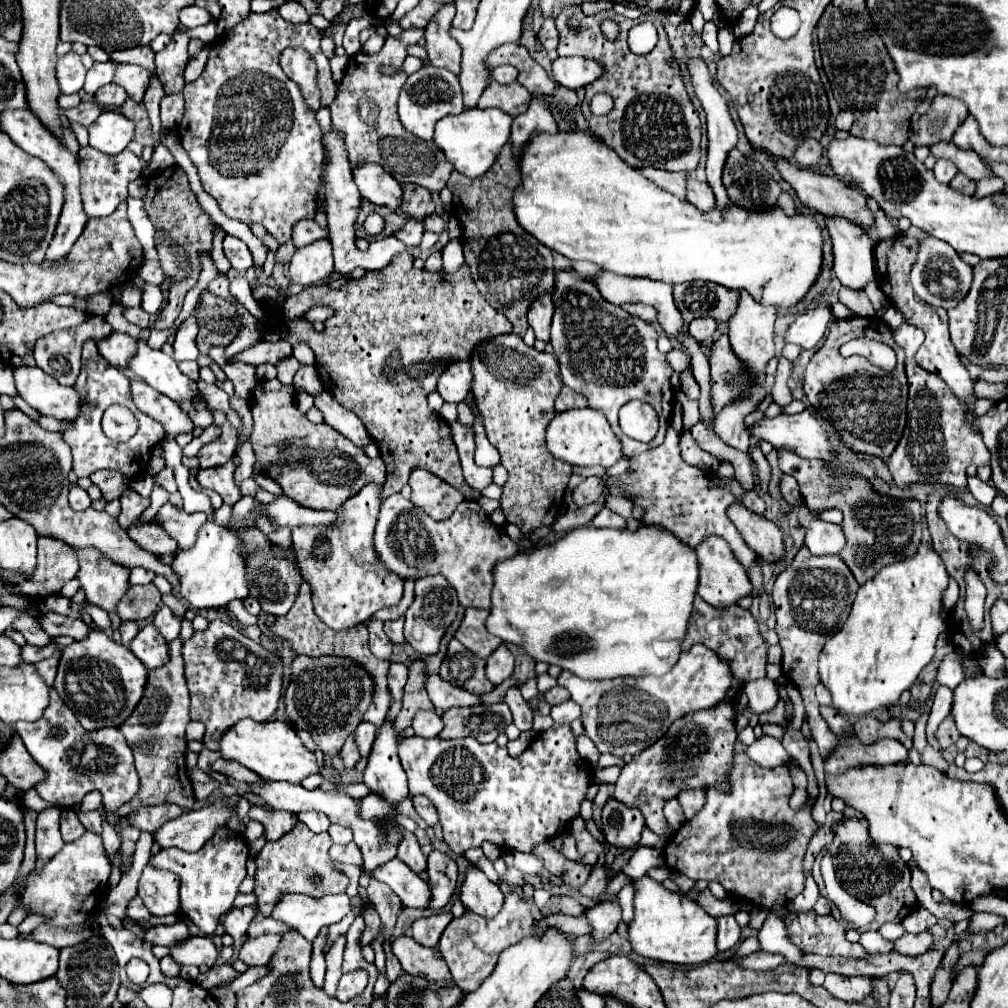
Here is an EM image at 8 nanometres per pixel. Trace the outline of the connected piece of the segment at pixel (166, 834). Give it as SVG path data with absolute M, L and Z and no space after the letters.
M213 803L201 809L179 815L177 819L167 821L153 833L153 841L161 847L177 847L183 851L199 851L207 839L219 827L227 825L231 813L229 803Z

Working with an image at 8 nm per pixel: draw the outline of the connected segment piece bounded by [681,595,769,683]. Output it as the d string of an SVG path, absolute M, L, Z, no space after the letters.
M699 595L695 597L693 603L693 613L691 613L693 621L687 627L687 635L683 637L683 651L687 651L691 645L701 643L709 649L713 649L719 659L727 661L733 675L739 677L743 683L753 681L753 679L761 679L765 677L765 667L767 667L767 641L761 637L759 629L757 629L757 621L755 617L739 607L739 605L731 605L731 607L711 607L707 601L703 601Z

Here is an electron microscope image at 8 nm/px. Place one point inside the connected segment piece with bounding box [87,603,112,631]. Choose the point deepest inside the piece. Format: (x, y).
(100, 618)

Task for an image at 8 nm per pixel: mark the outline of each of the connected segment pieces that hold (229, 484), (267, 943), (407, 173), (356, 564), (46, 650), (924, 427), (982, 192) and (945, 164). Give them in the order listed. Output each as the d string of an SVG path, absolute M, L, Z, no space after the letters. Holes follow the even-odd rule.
M227 461L225 465L219 465L219 467L199 469L197 481L199 481L201 487L219 493L225 503L233 505L233 503L237 503L241 499L239 487L233 481L233 471L235 471L233 461Z
M261 935L255 939L245 939L243 949L239 951L239 959L247 965L267 965L271 955L277 951L277 943L281 935Z
M403 31L399 39L387 37L379 53L357 53L349 57L345 77L339 83L339 93L331 103L331 119L333 127L345 133L349 161L353 165L373 161L383 165L399 183L415 183L429 191L441 191L453 171L451 163L433 141L421 141L405 131L397 117L397 97L403 81L407 79L405 71L401 71L401 65L407 57L405 47L417 43L421 37L423 31ZM383 65L395 67L395 71L385 75L381 71Z
M367 483L367 487L363 487L357 495L347 499L343 507L335 511L339 519L331 523L331 527L293 527L291 529L293 547L295 547L301 575L311 585L315 613L325 625L333 627L335 631L365 623L375 611L397 605L403 597L403 579L399 579L399 575L395 575L393 571L387 571L379 555L375 555L373 537L375 537L375 523L379 519L381 503L383 503L383 485Z
M51 641L47 647L31 647L31 645L25 645L23 651L21 651L21 655L23 655L23 661L25 663L37 663L37 661L43 661L49 655L53 655L57 649L59 649L59 645L55 641Z
M903 323L893 329L893 339L907 353L905 369L909 379L909 405L907 405L907 427L905 433L887 461L889 471L897 483L897 487L905 489L913 483L939 483L953 485L963 489L967 485L965 469L969 465L989 465L989 451L981 439L981 435L973 433L963 423L963 407L959 399L951 393L947 383L937 375L931 375L923 367L917 365L915 353L919 349L919 341L923 341L923 331L913 325Z
M993 177L993 179L983 179L983 181L977 183L975 199L981 199L981 197L985 197L985 195L991 195L991 193L999 191L1003 185L1005 185L1003 179L995 179L995 177Z
M939 159L933 167L933 173L935 173L935 179L939 179L939 183L951 183L951 179L957 175L957 167L951 161Z

